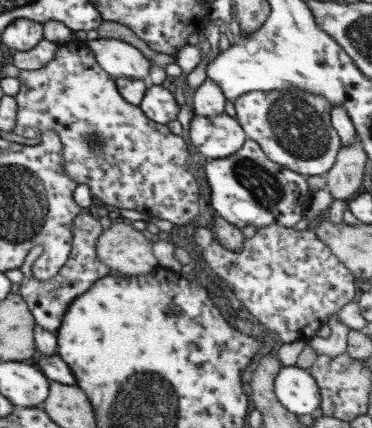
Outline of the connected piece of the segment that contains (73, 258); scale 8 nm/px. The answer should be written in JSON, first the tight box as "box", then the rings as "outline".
{"box":[18,211,111,334],"outline":[[[87,211],[74,216],[71,221],[71,248],[67,260],[59,269],[59,272],[56,272],[55,276],[47,281],[37,281],[31,273],[33,262],[41,254],[42,246],[32,246],[31,250],[26,252],[24,261],[18,268],[23,275],[23,278],[18,282],[19,296],[23,299],[23,302],[26,302],[34,322],[47,332],[55,334],[66,308],[75,296],[83,294],[98,278],[111,274],[107,265],[98,259],[94,249],[95,241],[103,227],[104,220],[96,220]]]}

